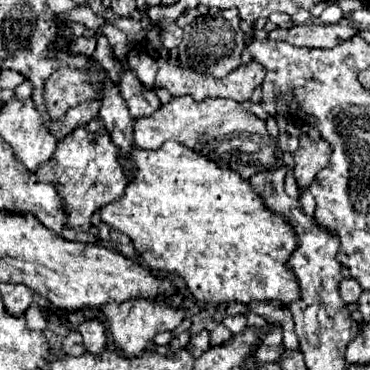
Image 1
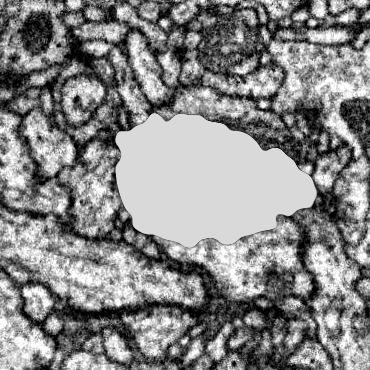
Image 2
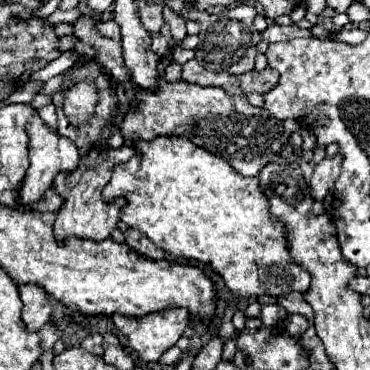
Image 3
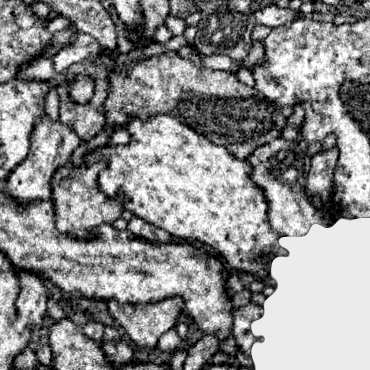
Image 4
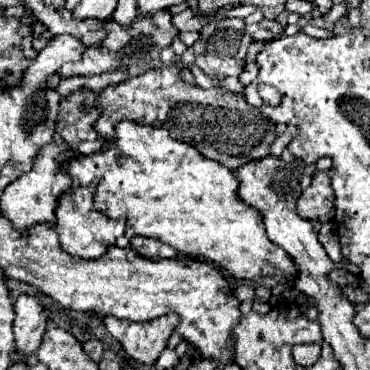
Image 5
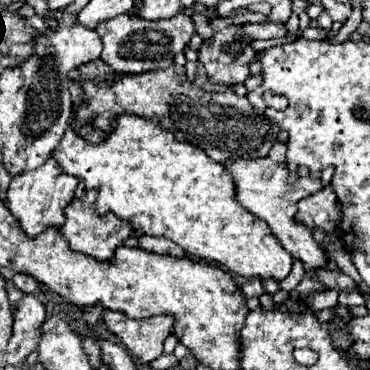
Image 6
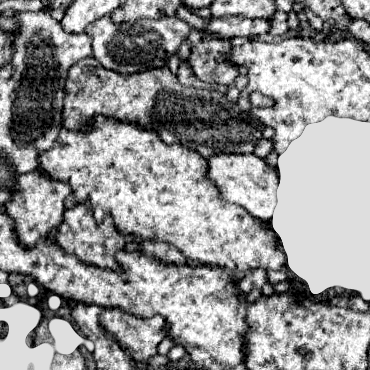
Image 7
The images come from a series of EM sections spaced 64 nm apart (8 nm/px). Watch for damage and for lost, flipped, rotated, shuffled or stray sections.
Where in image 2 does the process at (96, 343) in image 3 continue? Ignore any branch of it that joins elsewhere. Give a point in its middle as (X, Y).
(95, 344)

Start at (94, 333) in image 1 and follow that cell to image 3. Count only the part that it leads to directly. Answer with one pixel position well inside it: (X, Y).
(115, 355)

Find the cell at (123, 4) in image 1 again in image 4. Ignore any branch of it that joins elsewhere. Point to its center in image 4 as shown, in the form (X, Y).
(155, 6)

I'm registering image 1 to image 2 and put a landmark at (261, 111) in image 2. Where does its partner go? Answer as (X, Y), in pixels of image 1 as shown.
(239, 111)

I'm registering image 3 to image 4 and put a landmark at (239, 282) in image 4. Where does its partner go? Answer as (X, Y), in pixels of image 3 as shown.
(239, 297)

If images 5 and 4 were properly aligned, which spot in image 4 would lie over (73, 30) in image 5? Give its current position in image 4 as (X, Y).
(74, 14)

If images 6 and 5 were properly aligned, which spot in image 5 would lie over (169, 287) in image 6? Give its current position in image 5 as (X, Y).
(166, 287)

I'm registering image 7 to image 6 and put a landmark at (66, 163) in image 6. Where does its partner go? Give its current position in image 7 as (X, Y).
(59, 167)

